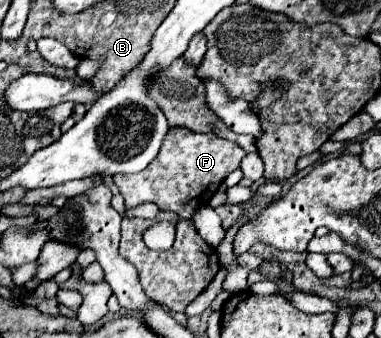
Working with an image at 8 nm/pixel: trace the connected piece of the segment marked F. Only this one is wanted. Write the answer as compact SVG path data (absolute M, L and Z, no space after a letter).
M170 128L160 154L138 174L114 174L112 180L124 196L126 206L154 202L160 210L172 210L180 218L190 220L198 208L206 206L224 178L240 168L240 160L246 152L228 140L214 134L198 134L188 128Z

